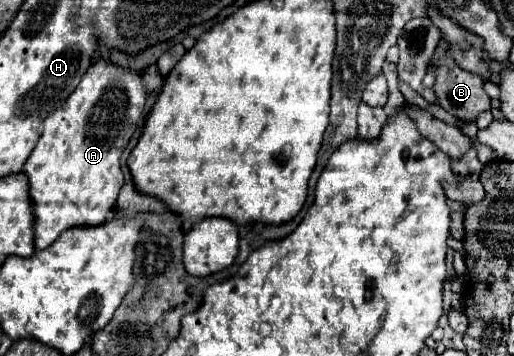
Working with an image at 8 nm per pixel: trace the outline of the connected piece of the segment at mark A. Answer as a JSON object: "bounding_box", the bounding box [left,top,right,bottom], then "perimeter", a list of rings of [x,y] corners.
{"bounding_box":[23,58,145,250],"perimeter":[[[99,58],[85,72],[69,100],[49,114],[41,140],[23,168],[33,202],[37,250],[53,244],[67,228],[101,226],[115,218],[109,212],[115,208],[117,192],[123,184],[119,158],[135,132],[145,96],[141,74],[125,72]]]}

